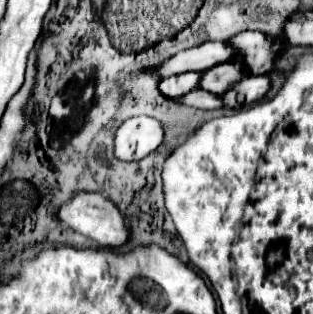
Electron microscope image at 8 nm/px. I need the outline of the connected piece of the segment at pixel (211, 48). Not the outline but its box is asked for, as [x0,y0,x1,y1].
[153,43,235,77]

